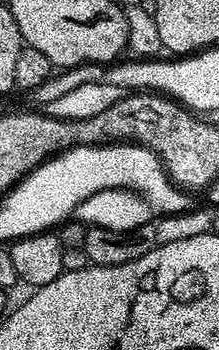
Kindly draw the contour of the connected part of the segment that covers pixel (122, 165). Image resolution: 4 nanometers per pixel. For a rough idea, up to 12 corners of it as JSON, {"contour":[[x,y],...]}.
{"contour":[[140,145],[67,149],[26,175],[42,213],[26,236],[102,190],[141,194],[159,214],[193,208]]}

